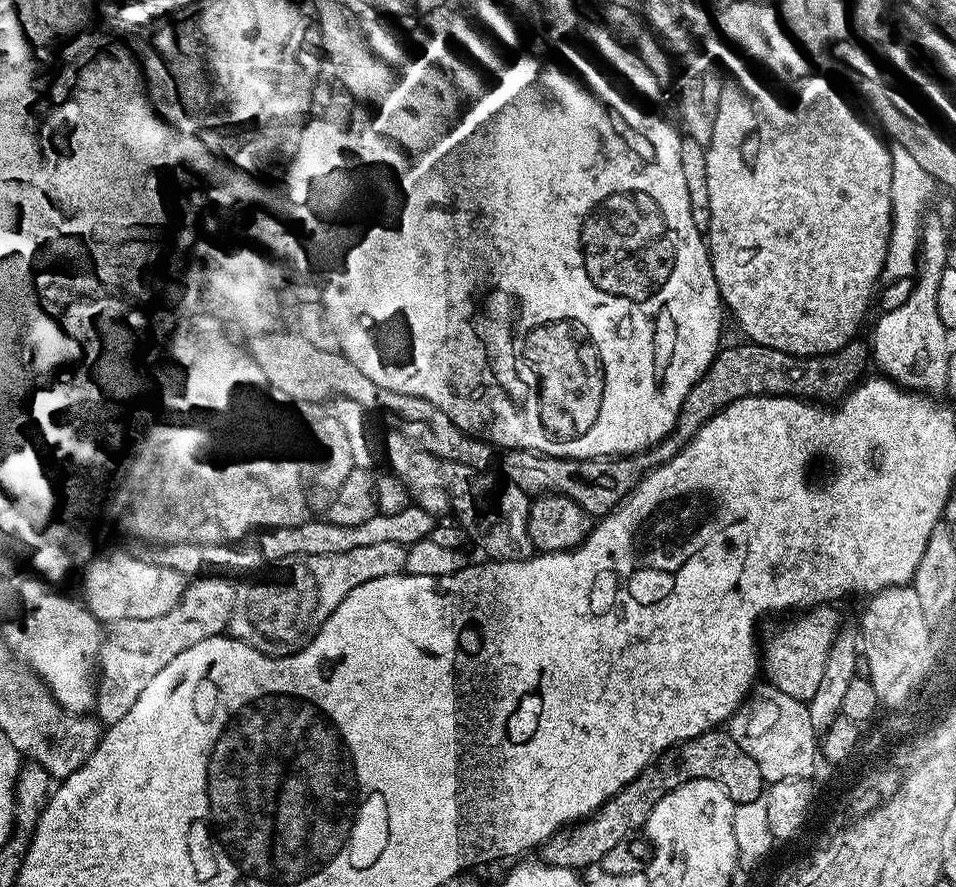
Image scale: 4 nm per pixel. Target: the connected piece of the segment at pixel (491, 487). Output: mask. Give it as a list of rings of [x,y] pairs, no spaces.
[[[465,464],[451,465],[450,475],[448,476],[448,493],[452,499],[451,511],[454,513],[454,516],[456,512],[457,517],[455,516],[455,519],[458,521],[460,527],[468,531],[471,543],[473,545],[477,544],[477,546],[480,547],[486,555],[488,555],[485,557],[491,558],[492,560],[527,560],[533,555],[534,552],[532,539],[528,533],[528,505],[530,503],[530,497],[527,492],[522,491],[522,489],[518,486],[514,486],[514,482],[504,479],[504,477],[499,474],[493,474],[493,476],[491,476],[492,474],[493,473],[491,471],[477,470],[475,468],[471,468],[470,466],[466,466]]]

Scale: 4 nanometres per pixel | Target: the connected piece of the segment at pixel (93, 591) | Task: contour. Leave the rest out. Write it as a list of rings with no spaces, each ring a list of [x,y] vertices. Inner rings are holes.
[[[104,556],[89,566],[84,574],[83,603],[89,612],[101,622],[125,620],[126,618],[162,618],[162,614],[170,614],[178,606],[190,583],[189,577],[178,570],[170,570],[170,566],[155,564],[151,558],[139,560],[136,556]]]

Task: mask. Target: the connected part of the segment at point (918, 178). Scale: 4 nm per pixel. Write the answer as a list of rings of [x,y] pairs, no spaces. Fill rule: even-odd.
[[[892,144],[892,229],[886,250],[886,262],[880,275],[880,284],[898,282],[898,278],[913,278],[918,271],[920,254],[920,226],[926,215],[928,199],[938,192],[936,181],[918,166],[917,160],[903,146]]]

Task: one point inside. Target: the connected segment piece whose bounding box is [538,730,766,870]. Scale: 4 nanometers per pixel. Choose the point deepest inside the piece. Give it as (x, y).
(715, 755)

